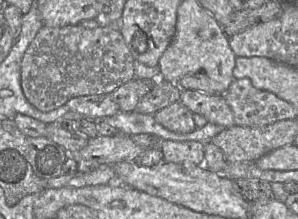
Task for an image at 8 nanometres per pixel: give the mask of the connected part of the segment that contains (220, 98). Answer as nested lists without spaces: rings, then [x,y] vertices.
[[[182,90],[180,102],[192,113],[204,116],[209,123],[221,125],[225,128],[235,125],[233,112],[223,94],[208,95],[197,90]]]

